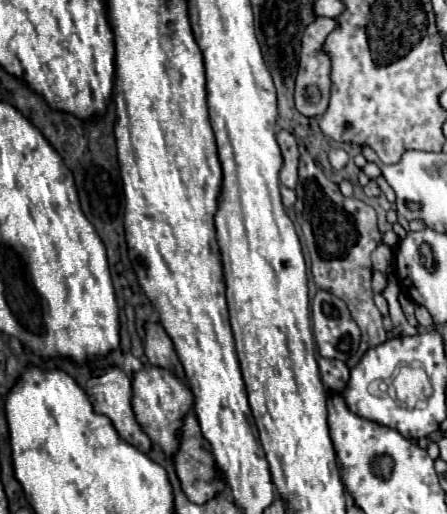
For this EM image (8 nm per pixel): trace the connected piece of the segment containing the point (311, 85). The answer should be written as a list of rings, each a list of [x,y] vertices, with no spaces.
[[[317,18],[313,24],[307,26],[303,40],[301,40],[301,58],[299,58],[299,72],[295,82],[295,106],[305,116],[317,116],[327,110],[329,104],[329,74],[331,74],[331,56],[323,50],[325,38],[337,28],[335,18]]]

